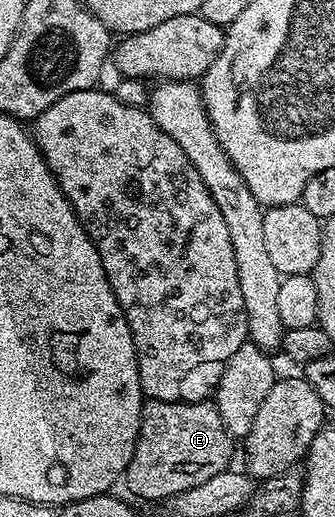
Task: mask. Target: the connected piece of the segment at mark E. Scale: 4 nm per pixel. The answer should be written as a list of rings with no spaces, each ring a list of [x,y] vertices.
[[[147,399],[139,418],[139,436],[125,472],[127,487],[139,499],[166,501],[193,485],[228,470],[233,440],[214,402],[174,403]]]

